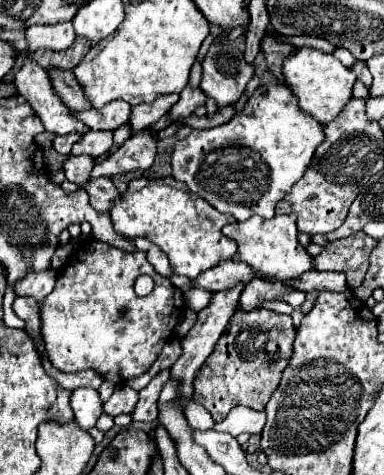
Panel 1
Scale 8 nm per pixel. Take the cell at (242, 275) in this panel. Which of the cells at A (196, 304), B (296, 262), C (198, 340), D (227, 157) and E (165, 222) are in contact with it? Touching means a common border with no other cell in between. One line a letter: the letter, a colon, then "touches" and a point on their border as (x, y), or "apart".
A: touches (205, 289)
B: touches (254, 269)
C: touches (227, 289)
D: apart
E: touches (213, 266)

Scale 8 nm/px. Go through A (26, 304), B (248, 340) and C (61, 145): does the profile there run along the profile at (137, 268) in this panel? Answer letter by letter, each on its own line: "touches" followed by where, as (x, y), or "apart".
A: touches (39, 321)
B: apart
C: apart

